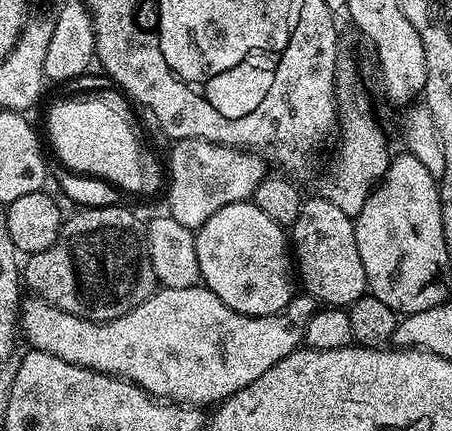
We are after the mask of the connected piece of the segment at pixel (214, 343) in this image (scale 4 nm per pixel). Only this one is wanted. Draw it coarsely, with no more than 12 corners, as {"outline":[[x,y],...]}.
{"outline":[[202,284],[112,321],[22,302],[40,349],[156,399],[232,397],[304,344],[314,297],[273,315]]}

